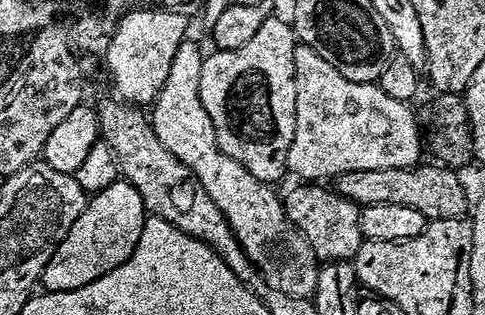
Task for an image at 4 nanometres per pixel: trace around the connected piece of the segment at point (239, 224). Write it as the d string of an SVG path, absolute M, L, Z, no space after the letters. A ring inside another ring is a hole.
M185 39L177 50L172 66L169 67L169 76L150 109L149 119L153 130L157 138L161 138L161 146L165 146L169 154L185 162L185 166L199 179L201 186L205 186L205 194L209 194L209 198L217 202L217 210L225 214L241 250L245 250L247 257L253 261L260 278L281 294L289 294L293 298L312 299L317 290L321 261L316 256L311 241L287 219L280 193L275 193L276 189L272 185L253 178L253 174L249 174L249 170L245 170L241 162L233 162L233 158L229 158L229 154L221 150L217 134L213 130L213 122L209 114L205 114L205 106L201 106L201 66L205 52L191 40Z

